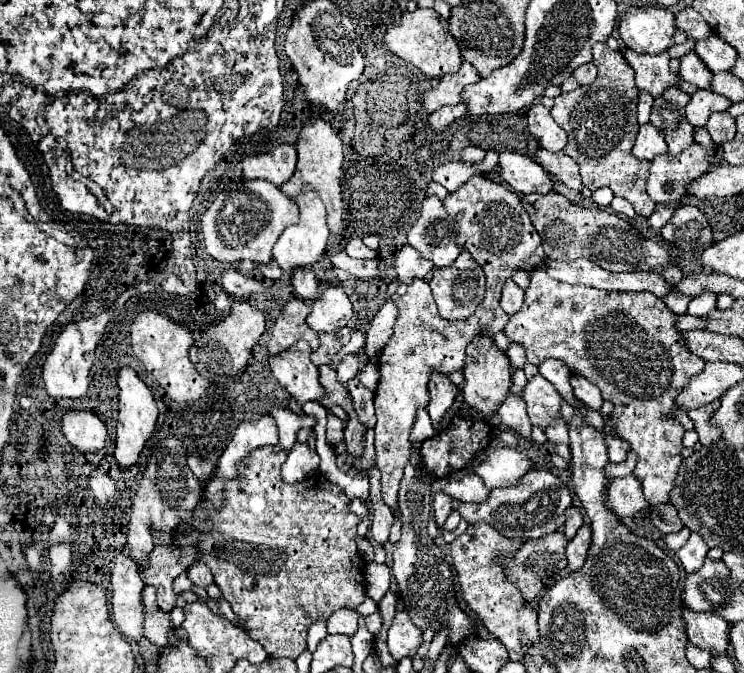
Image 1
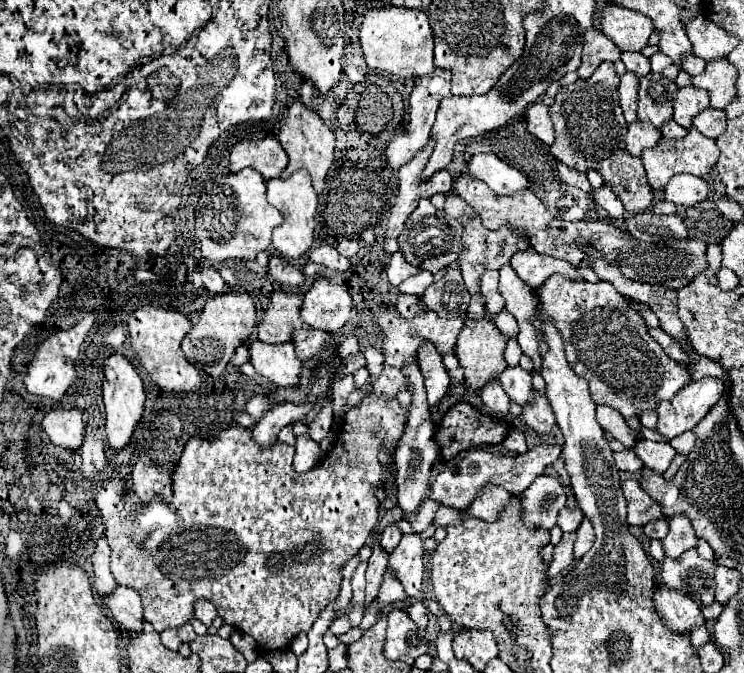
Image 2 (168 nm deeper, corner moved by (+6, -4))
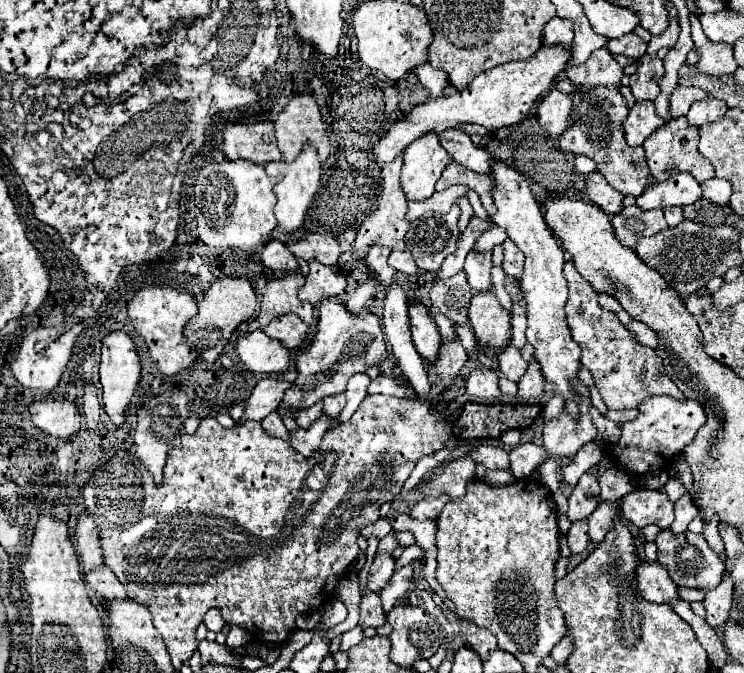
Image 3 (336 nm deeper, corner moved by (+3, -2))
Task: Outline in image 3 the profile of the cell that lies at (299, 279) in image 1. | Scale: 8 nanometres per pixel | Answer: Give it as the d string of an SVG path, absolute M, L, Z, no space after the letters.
M270 239L266 243L264 251L260 253L260 259L262 259L264 267L268 267L272 271L296 271L298 269L294 255L278 239Z

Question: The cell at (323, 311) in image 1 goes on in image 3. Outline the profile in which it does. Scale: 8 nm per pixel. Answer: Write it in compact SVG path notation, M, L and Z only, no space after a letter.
M308 261L308 263L310 271L306 275L306 283L298 293L300 301L316 305L318 301L336 297L346 289L346 279L340 273L336 273L332 267L326 267L320 261Z

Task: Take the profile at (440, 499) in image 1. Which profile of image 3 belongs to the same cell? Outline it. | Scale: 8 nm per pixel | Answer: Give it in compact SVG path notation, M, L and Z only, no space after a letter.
M406 565L402 569L398 569L392 575L392 581L384 587L380 599L382 599L382 609L384 613L390 613L390 609L394 607L394 603L398 599L402 599L410 589L414 587L414 567Z

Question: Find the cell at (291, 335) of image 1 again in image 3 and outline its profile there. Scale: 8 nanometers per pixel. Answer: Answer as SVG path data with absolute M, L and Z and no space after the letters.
M288 273L286 277L266 281L258 323L268 325L274 317L280 317L284 313L296 313L306 325L312 325L316 321L314 307L300 301L296 295L302 285L304 285L304 275L300 273Z

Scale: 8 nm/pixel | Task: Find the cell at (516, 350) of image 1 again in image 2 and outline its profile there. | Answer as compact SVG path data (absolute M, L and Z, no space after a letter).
M501 311L501 315L495 315L495 317L493 317L493 323L497 325L497 329L499 329L507 339L517 339L517 335L519 335L517 319L515 319L509 311Z

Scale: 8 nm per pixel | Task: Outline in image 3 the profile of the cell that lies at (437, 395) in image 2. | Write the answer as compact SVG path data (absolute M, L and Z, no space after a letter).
M410 301L408 319L412 329L412 341L418 353L428 361L436 361L438 349L440 349L440 333L428 307L420 301Z

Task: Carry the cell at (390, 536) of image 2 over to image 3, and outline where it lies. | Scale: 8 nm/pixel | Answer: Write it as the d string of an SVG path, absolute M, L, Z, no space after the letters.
M390 553L378 555L378 557L372 561L370 569L368 569L368 581L366 581L366 585L364 585L362 595L364 595L366 591L380 593L380 591L384 589L384 585L388 585L392 573L394 573L394 559L390 557Z

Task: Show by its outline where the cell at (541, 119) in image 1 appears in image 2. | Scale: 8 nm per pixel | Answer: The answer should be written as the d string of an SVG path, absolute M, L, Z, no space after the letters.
M533 103L527 109L527 131L531 135L535 135L537 139L541 139L543 143L547 143L547 145L553 143L555 131L553 131L547 107L543 103Z

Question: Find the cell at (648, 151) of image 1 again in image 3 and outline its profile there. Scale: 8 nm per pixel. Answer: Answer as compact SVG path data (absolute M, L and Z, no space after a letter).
M636 101L636 105L630 107L630 113L622 123L626 143L630 147L642 145L644 139L650 137L650 133L654 133L664 123L666 121L654 109L654 101Z

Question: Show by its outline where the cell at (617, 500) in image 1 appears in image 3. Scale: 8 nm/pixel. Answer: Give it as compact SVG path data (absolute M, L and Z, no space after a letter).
M634 489L624 497L622 515L636 527L658 525L660 529L668 529L674 521L674 505L664 491Z

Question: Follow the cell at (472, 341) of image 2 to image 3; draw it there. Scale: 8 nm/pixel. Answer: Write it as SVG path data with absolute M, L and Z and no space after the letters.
M492 291L472 295L468 319L480 345L496 349L498 353L504 349L504 345L510 343L510 313L502 309Z

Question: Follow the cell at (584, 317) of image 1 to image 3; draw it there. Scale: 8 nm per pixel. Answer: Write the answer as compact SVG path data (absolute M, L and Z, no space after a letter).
M572 261L564 265L564 279L568 281L570 297L566 303L566 317L572 331L572 339L580 345L582 357L580 363L592 373L594 385L598 387L602 401L608 409L630 409L636 407L644 397L668 395L672 399L684 401L680 389L668 381L664 365L654 349L640 345L620 323L618 317L610 311L604 311L598 305L598 293L588 285L584 277L576 271Z

